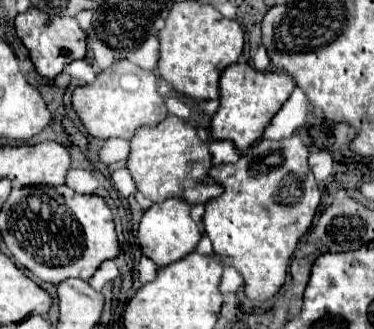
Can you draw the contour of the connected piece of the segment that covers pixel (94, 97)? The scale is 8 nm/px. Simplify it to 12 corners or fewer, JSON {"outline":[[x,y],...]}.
{"outline":[[112,63],[72,105],[98,139],[130,139],[168,115],[158,75]]}

